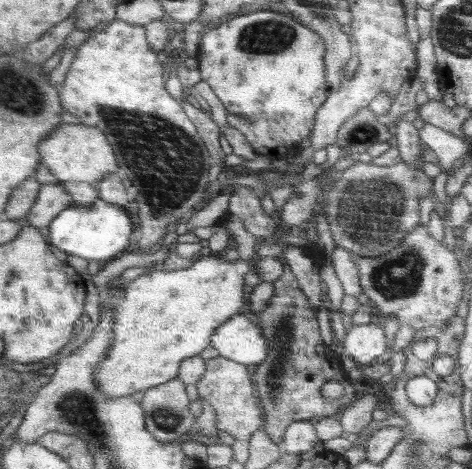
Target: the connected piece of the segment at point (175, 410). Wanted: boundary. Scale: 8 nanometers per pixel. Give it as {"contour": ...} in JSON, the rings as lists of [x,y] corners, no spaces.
{"contour":[[[177,377],[165,385],[155,386],[144,391],[144,396],[139,403],[145,414],[148,430],[161,442],[171,443],[186,432],[189,432],[196,417],[189,411],[189,397],[186,385]]]}

